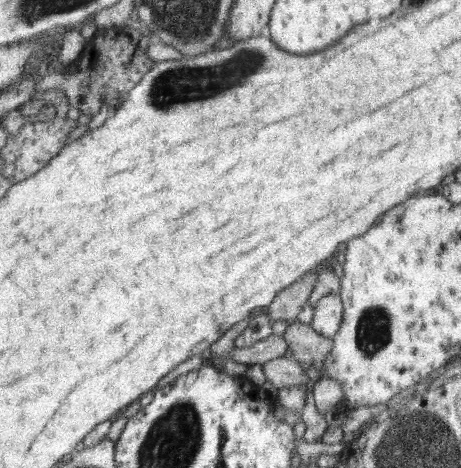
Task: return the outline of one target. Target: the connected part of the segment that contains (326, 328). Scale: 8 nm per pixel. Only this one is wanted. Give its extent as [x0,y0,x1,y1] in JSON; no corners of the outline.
[311,292,344,339]

